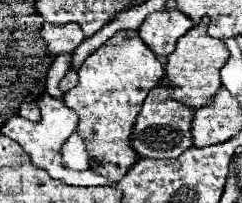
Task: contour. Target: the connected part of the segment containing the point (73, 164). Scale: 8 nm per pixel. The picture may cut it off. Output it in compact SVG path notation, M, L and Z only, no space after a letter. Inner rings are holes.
M71 134L65 140L65 144L61 148L61 158L63 158L63 166L69 170L87 170L89 168L85 144L77 134Z

